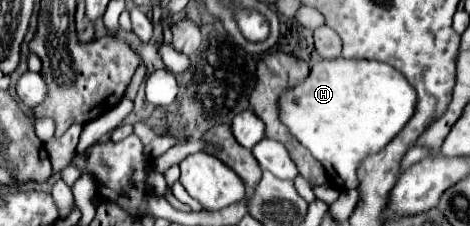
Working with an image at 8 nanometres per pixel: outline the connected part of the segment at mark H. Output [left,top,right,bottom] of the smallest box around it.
[281,57,415,191]

